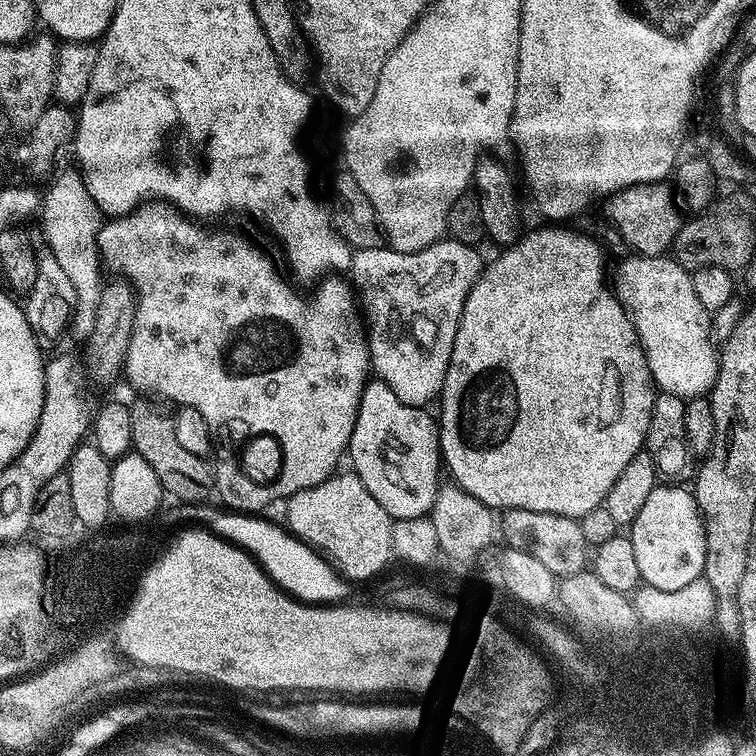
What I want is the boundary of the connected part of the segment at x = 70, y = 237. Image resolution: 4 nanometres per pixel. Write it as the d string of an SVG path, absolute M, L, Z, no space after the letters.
M72 170L69 176L60 176L53 182L52 189L49 192L47 190L43 197L43 218L47 251L52 252L54 258L58 258L58 266L62 266L62 271L69 276L78 294L76 319L72 321L71 335L91 333L102 291L102 259L100 246L96 241L102 227L102 213L94 198L90 198L90 194L84 188L84 179L79 171Z

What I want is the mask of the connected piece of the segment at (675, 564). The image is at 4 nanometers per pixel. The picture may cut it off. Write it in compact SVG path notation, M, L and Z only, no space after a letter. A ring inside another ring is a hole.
M664 482L646 497L638 518L630 526L630 535L634 542L634 555L638 561L638 574L647 587L660 592L682 590L690 582L701 579L706 562L706 534L704 520L696 497L684 486L673 486Z

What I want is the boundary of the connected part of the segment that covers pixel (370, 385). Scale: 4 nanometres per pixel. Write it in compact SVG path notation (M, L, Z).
M379 378L369 379L360 394L346 456L352 459L351 471L364 483L366 490L378 498L382 510L386 510L393 521L412 521L431 513L436 493L442 487L437 417L424 408L404 404Z

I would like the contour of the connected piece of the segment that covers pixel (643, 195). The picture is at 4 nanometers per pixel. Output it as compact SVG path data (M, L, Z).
M671 183L635 184L620 192L613 192L603 204L609 222L616 227L617 234L632 247L629 249L633 253L641 256L662 256L671 249L682 223L682 208Z

